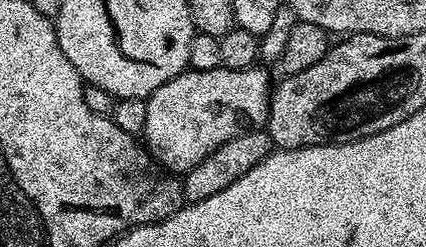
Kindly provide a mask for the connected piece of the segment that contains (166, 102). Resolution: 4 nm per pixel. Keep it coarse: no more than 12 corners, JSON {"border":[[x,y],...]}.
{"border":[[187,69],[146,100],[154,162],[182,177],[270,115],[270,75]]}

